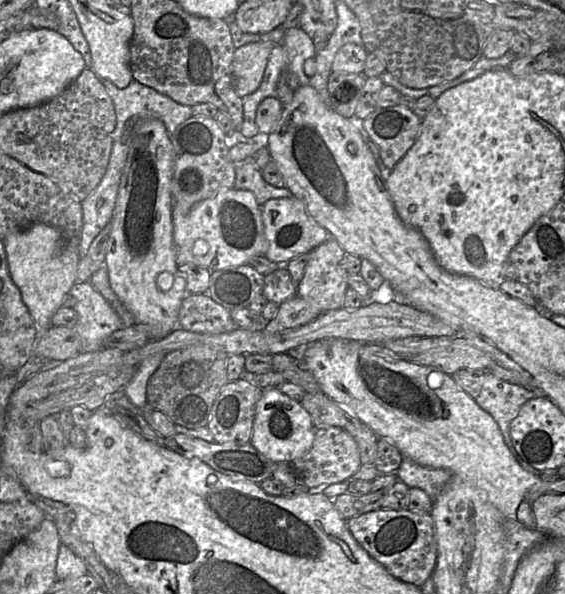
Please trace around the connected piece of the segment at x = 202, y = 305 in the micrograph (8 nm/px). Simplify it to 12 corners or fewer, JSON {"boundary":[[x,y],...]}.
{"boundary":[[187,294],[178,327],[202,334],[238,328],[207,294]]}

